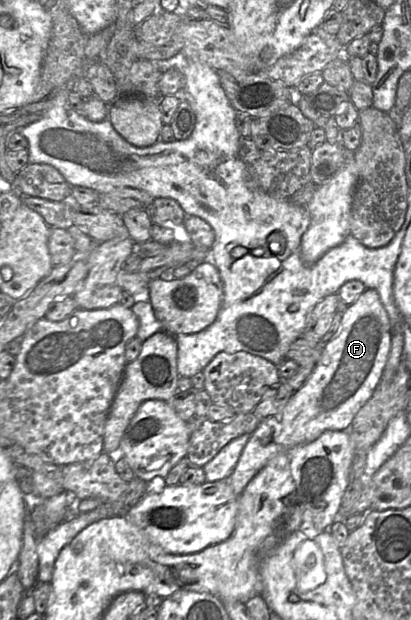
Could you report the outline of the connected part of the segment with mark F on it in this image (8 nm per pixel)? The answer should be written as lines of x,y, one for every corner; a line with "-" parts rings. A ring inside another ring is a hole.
367,288
358,299
342,314
337,334
322,344
321,358
315,365
307,383
294,393
284,409
274,416
261,420
245,445
238,463
227,479
240,497
248,483
259,473
267,462
279,453
316,440
329,430
348,430
351,423
370,399
381,381
382,373
390,352
391,323
375,289

